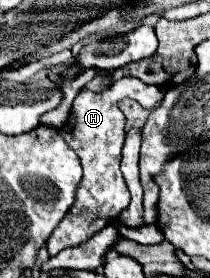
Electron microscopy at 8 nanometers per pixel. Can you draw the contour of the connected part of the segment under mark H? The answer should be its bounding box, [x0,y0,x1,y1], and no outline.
[46,77,164,257]

